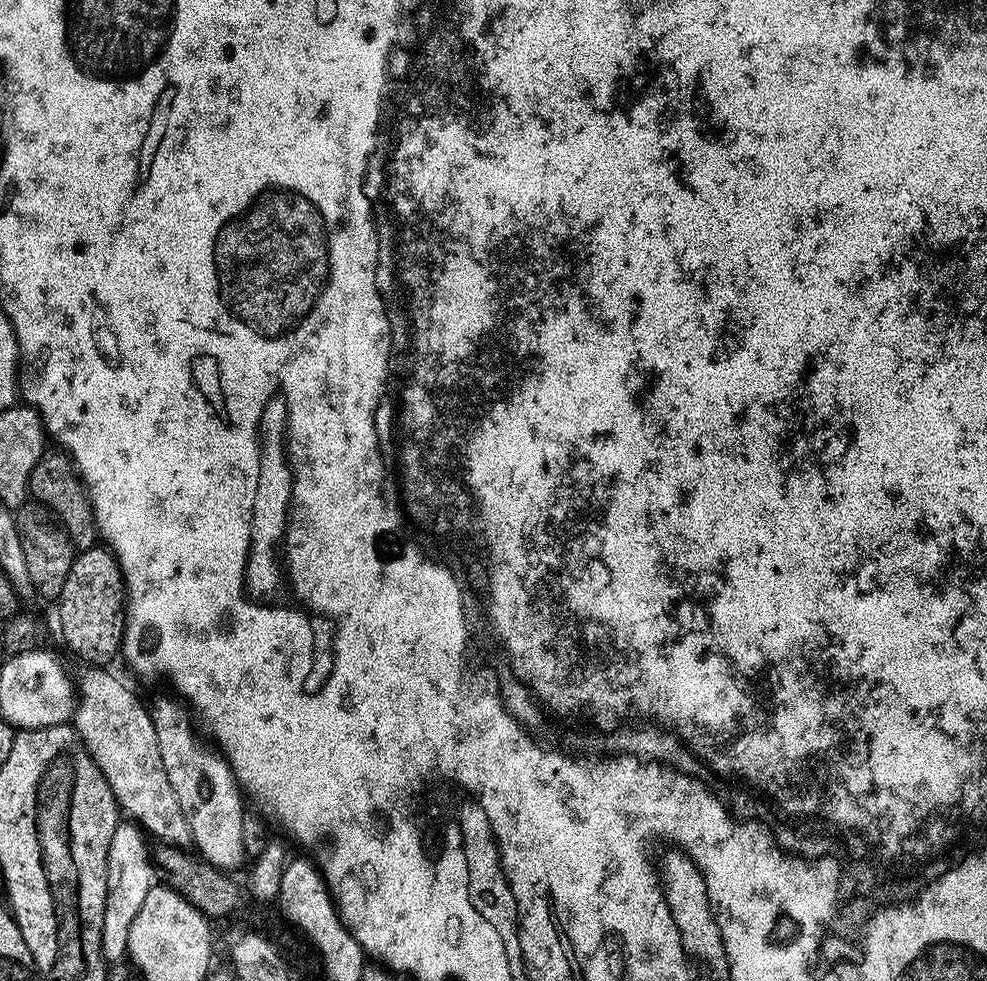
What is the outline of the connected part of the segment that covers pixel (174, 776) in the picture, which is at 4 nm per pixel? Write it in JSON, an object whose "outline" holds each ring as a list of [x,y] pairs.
{"outline":[[[162,698],[151,705],[153,724],[158,737],[158,748],[176,792],[182,814],[186,818],[193,845],[207,865],[225,872],[245,863],[242,830],[247,816],[244,792],[223,755],[210,744],[204,744],[194,732],[189,709],[179,700]]]}

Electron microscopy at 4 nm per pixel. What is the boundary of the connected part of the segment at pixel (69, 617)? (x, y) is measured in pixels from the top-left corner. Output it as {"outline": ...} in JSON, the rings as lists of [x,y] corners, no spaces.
{"outline":[[[97,546],[77,551],[72,560],[66,586],[58,601],[60,632],[68,648],[76,656],[89,660],[89,665],[104,666],[107,660],[121,655],[124,646],[126,593],[124,575],[116,555],[107,547]]]}

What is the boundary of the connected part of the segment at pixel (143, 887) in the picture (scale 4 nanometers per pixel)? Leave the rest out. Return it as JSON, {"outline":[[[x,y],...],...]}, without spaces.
{"outline":[[[121,822],[116,827],[114,838],[110,842],[108,851],[108,901],[104,911],[104,929],[102,930],[102,942],[105,957],[112,962],[120,962],[125,959],[130,926],[134,918],[138,918],[138,910],[142,910],[142,902],[146,902],[146,894],[154,886],[152,872],[154,864],[150,859],[150,848],[145,833],[140,824],[136,822]]]}

